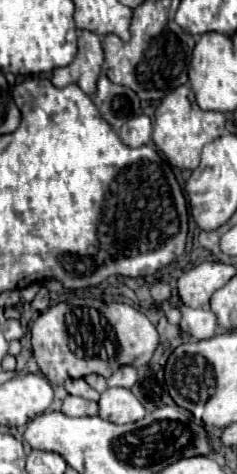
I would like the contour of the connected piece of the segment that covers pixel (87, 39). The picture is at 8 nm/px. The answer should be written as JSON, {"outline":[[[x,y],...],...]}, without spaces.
{"outline":[[[83,31],[79,35],[79,51],[75,59],[67,67],[57,67],[51,81],[55,87],[67,87],[71,83],[77,83],[87,95],[93,95],[97,91],[97,77],[101,73],[101,65],[101,37],[91,31]]]}

